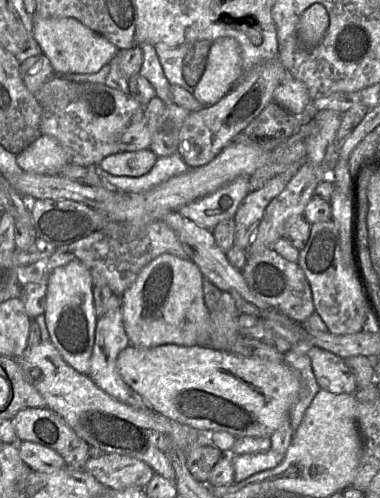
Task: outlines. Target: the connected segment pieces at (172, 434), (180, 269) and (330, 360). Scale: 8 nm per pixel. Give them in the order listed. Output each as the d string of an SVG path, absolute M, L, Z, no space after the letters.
M50 340L28 347L24 355L16 360L23 367L28 381L45 399L46 408L59 414L86 443L104 453L142 460L155 473L175 482L175 470L165 452L178 448L186 453L193 447L211 443L205 432L170 420L151 408L134 408L110 396L88 375L69 366Z
M162 254L147 264L136 280L121 296L121 311L125 331L130 344L139 348L152 348L164 344L180 346L209 346L211 331L215 327L203 295L203 275L190 259Z
M311 347L308 357L321 390L335 394L356 392L357 381L348 369L344 358L319 347Z

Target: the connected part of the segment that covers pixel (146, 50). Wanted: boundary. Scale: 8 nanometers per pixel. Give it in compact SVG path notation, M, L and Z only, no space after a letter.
M137 43L143 51L143 63L140 74L155 88L157 97L166 104L174 103L171 84L164 74L156 49L149 43Z

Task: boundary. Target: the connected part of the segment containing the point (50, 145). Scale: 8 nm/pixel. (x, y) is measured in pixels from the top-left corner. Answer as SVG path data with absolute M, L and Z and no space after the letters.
M41 134L31 145L16 155L16 162L25 172L55 176L70 164L70 157L55 138Z

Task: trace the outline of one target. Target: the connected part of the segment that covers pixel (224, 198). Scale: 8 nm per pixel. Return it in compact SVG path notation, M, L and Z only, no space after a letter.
M239 177L214 193L181 207L177 212L212 232L219 222L234 219L249 192L248 178Z

